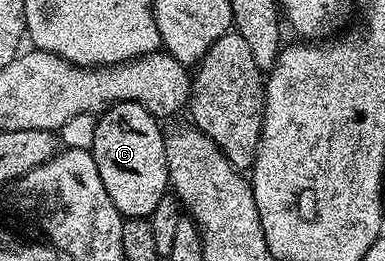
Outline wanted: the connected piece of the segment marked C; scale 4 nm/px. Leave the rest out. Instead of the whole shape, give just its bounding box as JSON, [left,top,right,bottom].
[91,101,170,218]

